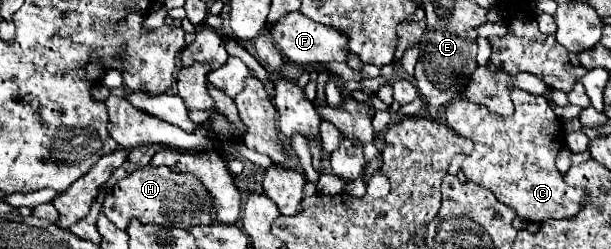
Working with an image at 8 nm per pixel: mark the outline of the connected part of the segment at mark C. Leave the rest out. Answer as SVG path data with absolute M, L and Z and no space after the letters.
M514 89L512 91L512 103L514 103L516 111L510 117L492 113L486 107L474 105L472 101L466 101L466 99L452 101L444 109L446 125L454 133L474 141L474 151L464 159L462 173L466 175L468 181L490 189L500 203L512 207L516 211L516 215L526 223L542 223L542 221L546 221L550 217L554 217L554 219L574 217L578 213L578 209L580 209L580 201L584 199L584 193L580 189L568 187L564 183L560 171L556 169L556 155L564 147L564 125L562 125L562 121L556 117L556 113L552 111L552 107L546 103L544 97L532 95L528 91Z

